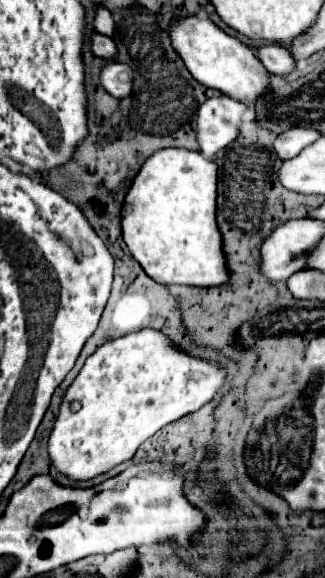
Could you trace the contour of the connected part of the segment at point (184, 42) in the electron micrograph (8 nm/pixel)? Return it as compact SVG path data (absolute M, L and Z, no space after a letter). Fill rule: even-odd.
M191 16L179 20L169 28L169 34L173 40L173 48L183 58L187 70L199 84L215 88L233 100L249 100L253 104L257 102L257 98L261 98L261 94L265 94L265 90L271 90L271 74L265 70L265 66L261 66L261 62L257 62L253 50L235 36L225 34L209 18Z

